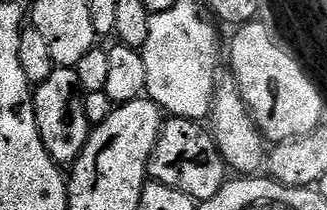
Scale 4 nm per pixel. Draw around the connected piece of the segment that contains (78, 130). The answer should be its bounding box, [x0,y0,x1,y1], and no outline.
[33,67,93,169]

